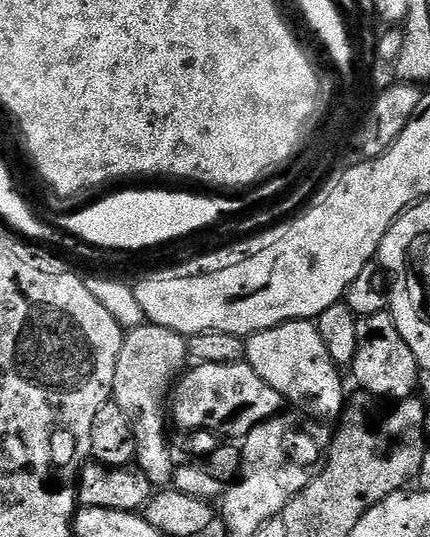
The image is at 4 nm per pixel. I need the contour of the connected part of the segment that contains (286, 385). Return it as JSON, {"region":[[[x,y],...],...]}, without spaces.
{"region":[[[314,320],[286,321],[272,329],[252,333],[246,342],[245,363],[253,367],[253,371],[257,371],[273,391],[280,393],[288,406],[319,423],[327,423],[323,421],[342,414],[348,404],[349,393],[347,397],[343,390],[343,377],[339,374],[340,366],[326,350]]]}

